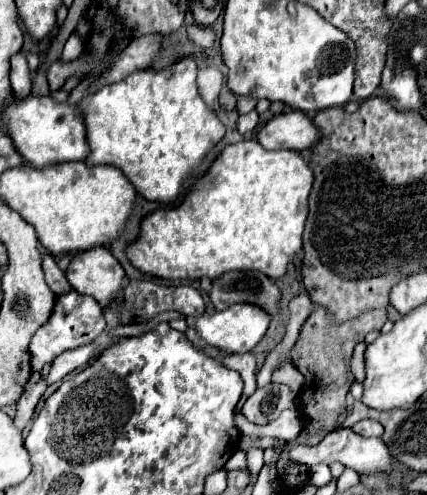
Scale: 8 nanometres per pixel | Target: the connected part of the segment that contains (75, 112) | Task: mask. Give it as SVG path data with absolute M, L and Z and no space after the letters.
M29 96L27 100L13 98L11 114L7 114L7 132L11 134L19 154L23 154L23 158L35 168L63 162L83 162L91 154L91 148L87 142L85 118L79 106L81 102L57 102L51 96Z

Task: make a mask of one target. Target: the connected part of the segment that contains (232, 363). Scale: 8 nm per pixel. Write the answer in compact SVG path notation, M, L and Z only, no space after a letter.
M253 352L225 356L223 364L241 374L244 382L243 396L251 396L257 390L257 386L255 386L255 356L253 356Z

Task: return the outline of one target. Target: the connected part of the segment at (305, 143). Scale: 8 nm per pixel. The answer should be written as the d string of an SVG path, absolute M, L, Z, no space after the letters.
M299 110L271 118L257 134L259 144L267 150L307 150L315 146L319 138L321 134L315 128L313 120Z

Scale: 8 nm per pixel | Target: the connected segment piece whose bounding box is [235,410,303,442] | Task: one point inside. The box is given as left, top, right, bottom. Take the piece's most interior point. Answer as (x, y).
(286, 427)

